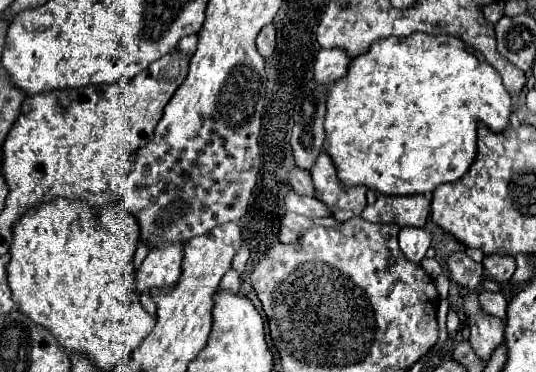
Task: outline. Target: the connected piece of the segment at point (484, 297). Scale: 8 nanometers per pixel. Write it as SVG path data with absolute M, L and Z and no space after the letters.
M480 291L480 309L486 315L496 315L502 321L506 321L506 299L500 293L488 293L488 291Z

